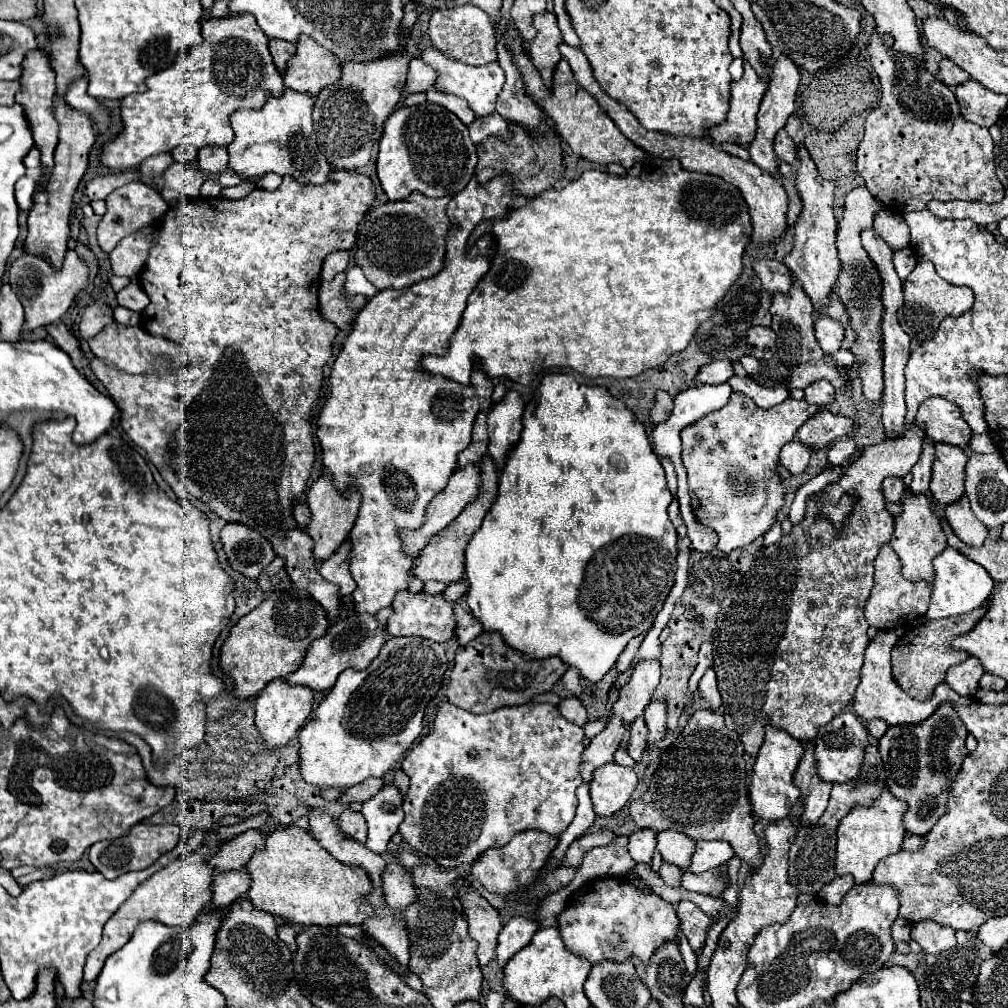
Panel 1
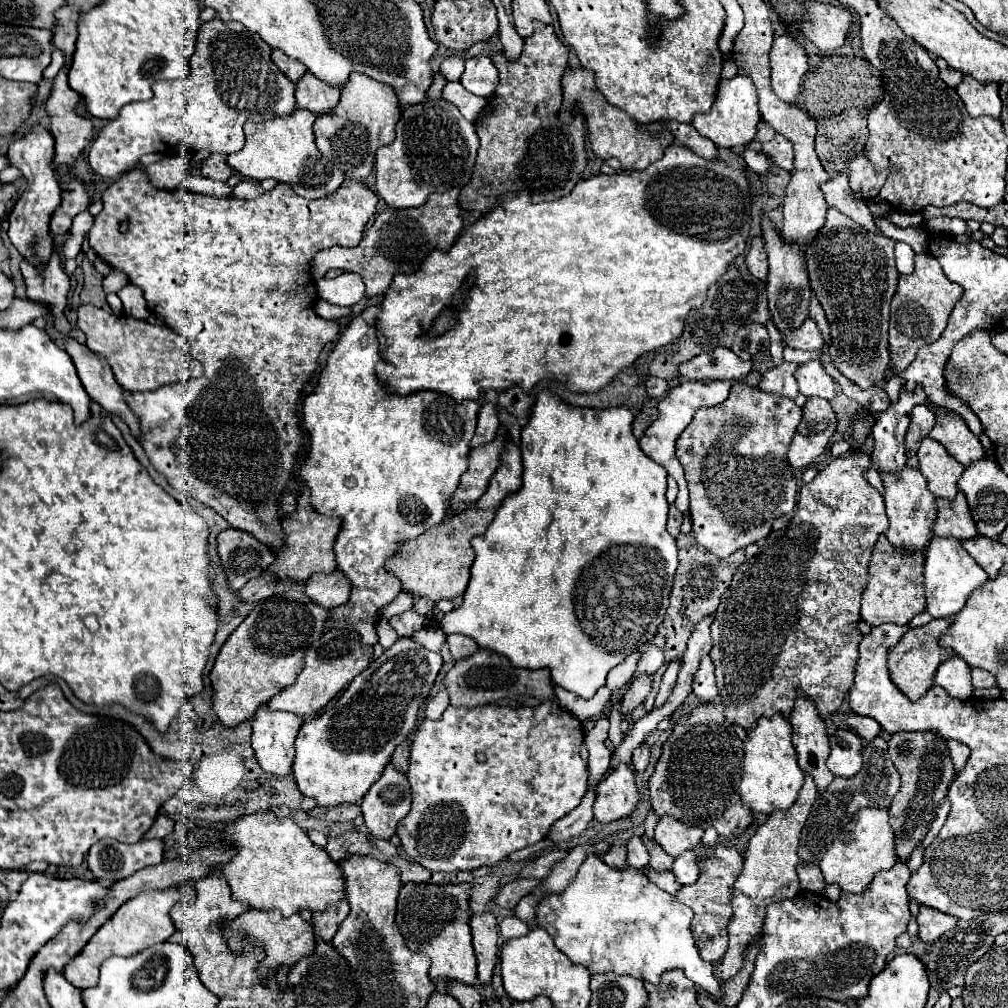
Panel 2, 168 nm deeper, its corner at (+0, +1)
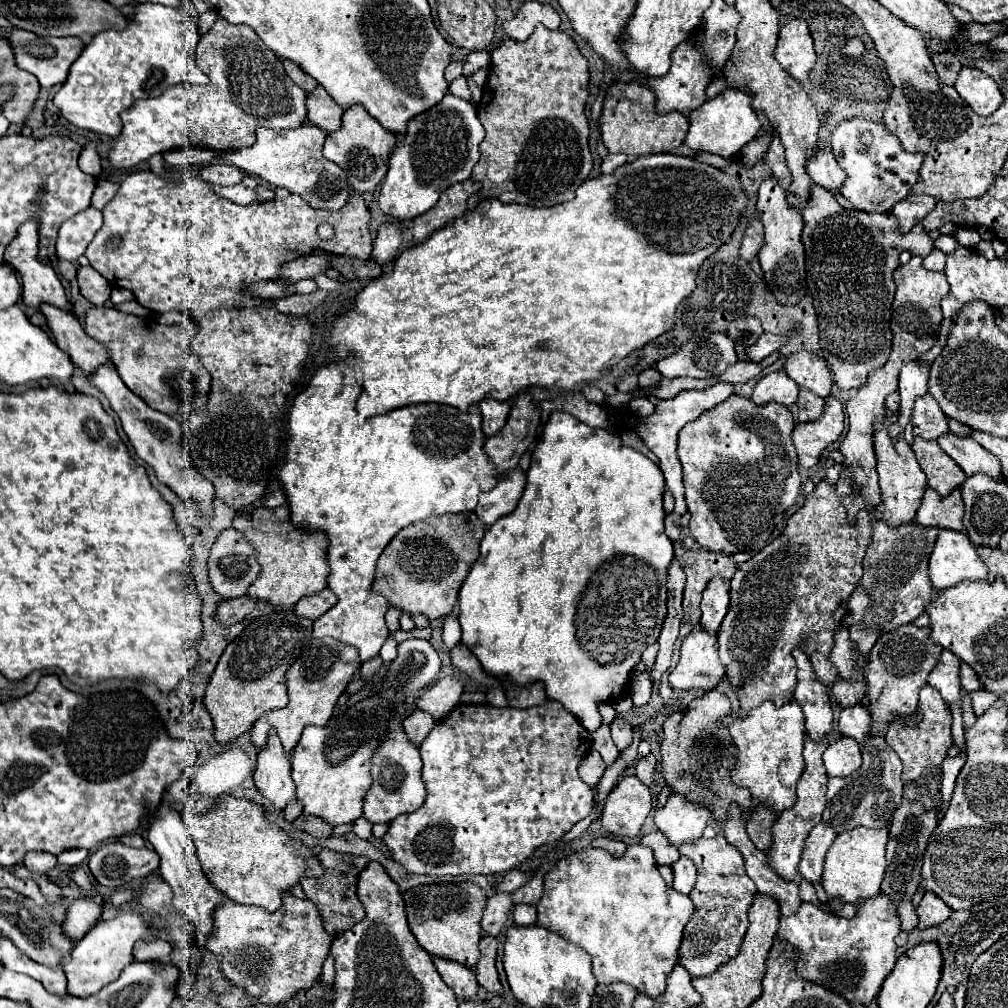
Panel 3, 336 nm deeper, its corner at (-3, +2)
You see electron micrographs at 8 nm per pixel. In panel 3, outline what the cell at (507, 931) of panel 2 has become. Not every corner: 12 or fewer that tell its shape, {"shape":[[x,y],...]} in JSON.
{"shape":[[532,905],[512,909],[514,925],[528,927],[536,923]]}

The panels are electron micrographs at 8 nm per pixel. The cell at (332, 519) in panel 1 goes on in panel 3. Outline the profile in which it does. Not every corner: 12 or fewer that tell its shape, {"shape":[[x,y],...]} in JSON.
{"shape":[[288,505],[246,507],[258,553],[250,597],[292,609],[328,585],[328,537]]}

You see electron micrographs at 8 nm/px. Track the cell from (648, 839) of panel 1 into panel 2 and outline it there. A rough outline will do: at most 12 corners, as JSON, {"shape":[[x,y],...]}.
{"shape":[[587,856],[537,924],[591,974],[659,984],[681,968],[721,994],[693,910],[627,868]]}

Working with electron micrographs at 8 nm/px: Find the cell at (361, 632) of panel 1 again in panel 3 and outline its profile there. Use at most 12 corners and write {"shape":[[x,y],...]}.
{"shape":[[312,639],[288,669],[288,705],[256,721],[286,753],[306,725],[326,725],[360,671],[352,645]]}

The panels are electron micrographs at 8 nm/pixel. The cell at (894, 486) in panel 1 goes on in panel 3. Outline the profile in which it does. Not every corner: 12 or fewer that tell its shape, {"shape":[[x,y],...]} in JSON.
{"shape":[[928,365],[900,371],[900,409],[890,437],[904,433],[916,397],[928,395]]}

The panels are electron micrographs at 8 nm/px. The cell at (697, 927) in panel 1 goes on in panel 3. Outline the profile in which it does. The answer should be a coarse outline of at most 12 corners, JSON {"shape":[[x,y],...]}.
{"shape":[[722,835],[682,845],[698,879],[680,965],[736,957],[758,891]]}

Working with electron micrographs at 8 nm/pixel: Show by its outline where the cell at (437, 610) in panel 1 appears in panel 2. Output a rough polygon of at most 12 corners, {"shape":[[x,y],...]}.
{"shape":[[413,610],[393,616],[389,624],[399,636],[423,628],[425,618]]}

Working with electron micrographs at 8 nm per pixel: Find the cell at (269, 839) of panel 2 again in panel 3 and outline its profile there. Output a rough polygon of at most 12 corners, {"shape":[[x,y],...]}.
{"shape":[[252,801],[184,815],[208,881],[266,911],[320,877]]}

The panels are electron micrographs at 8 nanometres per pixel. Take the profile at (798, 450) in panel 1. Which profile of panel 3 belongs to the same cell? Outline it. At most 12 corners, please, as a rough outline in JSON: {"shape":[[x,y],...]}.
{"shape":[[830,395],[824,415],[794,427],[800,467],[820,453],[844,431],[844,409]]}

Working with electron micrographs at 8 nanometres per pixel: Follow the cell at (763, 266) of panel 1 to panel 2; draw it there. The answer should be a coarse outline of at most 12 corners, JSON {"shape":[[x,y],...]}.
{"shape":[[755,236],[745,264],[759,280],[767,280],[763,238]]}

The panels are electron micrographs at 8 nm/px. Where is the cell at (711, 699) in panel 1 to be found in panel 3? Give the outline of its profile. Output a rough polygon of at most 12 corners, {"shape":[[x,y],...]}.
{"shape":[[696,627],[668,681],[714,689],[724,677],[718,643]]}

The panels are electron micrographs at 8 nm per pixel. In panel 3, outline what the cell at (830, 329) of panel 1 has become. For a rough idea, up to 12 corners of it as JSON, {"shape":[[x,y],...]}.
{"shape":[[762,333],[746,349],[750,361],[780,351],[788,337]]}

